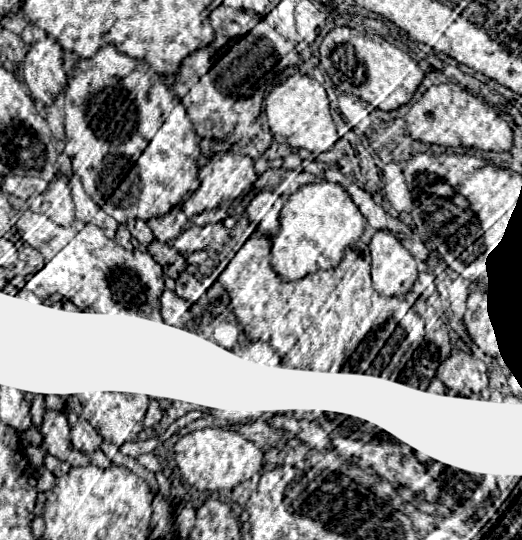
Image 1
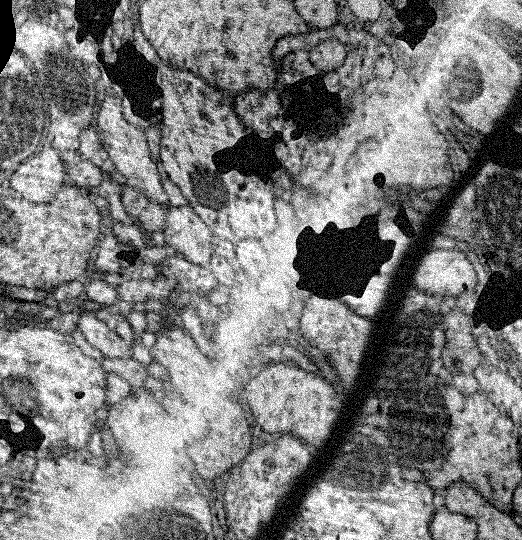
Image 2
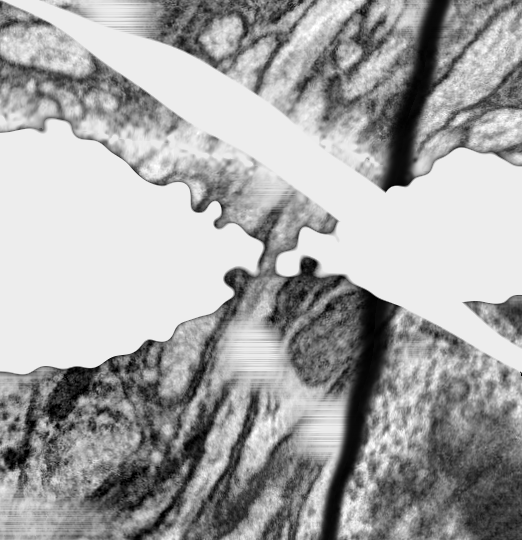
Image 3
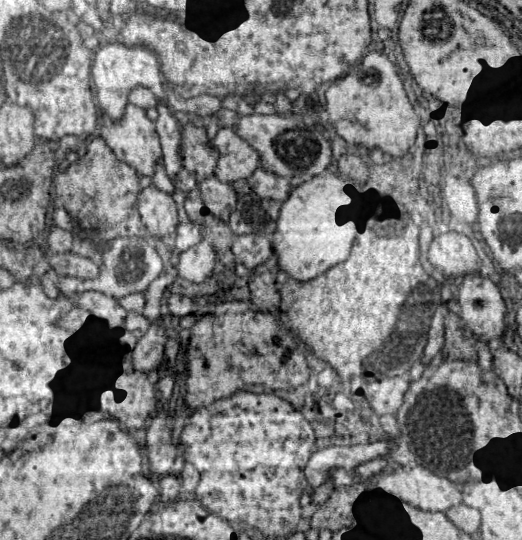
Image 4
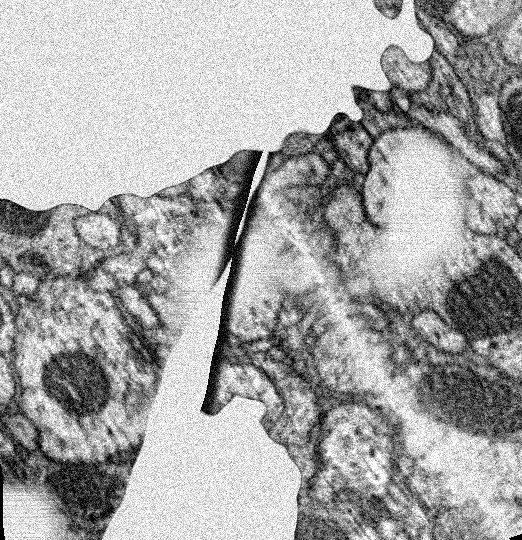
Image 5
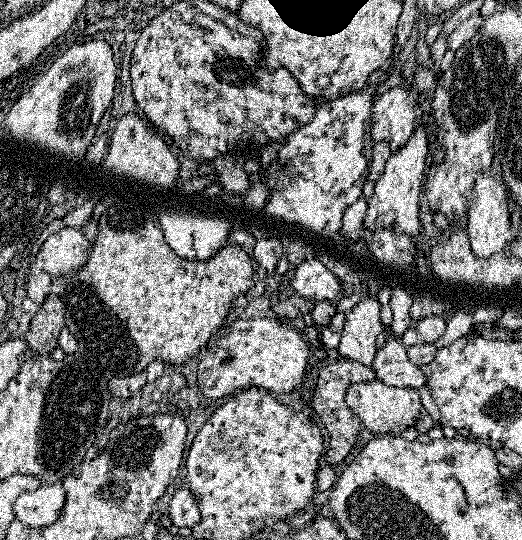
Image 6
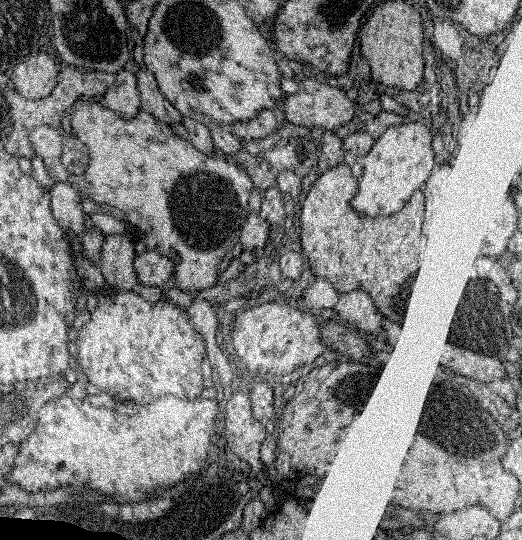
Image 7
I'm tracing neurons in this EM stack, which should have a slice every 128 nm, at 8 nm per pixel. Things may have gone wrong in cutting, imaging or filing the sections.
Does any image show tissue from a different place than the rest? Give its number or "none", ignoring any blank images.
3

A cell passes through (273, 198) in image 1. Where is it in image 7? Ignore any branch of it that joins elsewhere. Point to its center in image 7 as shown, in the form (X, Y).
(359, 144)

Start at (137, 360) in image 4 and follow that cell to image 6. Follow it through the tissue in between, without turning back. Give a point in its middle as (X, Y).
(358, 341)

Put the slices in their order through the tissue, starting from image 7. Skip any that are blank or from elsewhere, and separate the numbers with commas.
7, 1, 5, 2, 6, 4

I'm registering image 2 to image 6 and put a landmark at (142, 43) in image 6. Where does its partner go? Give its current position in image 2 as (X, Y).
(390, 67)

